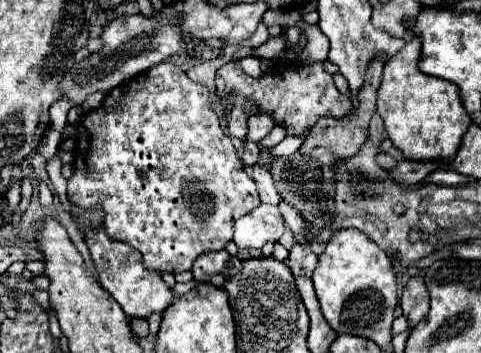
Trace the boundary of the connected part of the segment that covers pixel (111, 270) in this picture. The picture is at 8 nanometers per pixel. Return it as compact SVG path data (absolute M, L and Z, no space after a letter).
M98 228L96 232L86 232L84 238L90 248L92 260L96 264L96 272L98 272L102 288L112 294L112 298L120 304L120 308L128 316L148 318L152 312L164 312L172 304L174 292L170 290L170 286L162 280L158 272L148 270L144 266L140 252L136 252L132 246L108 238L102 228Z

